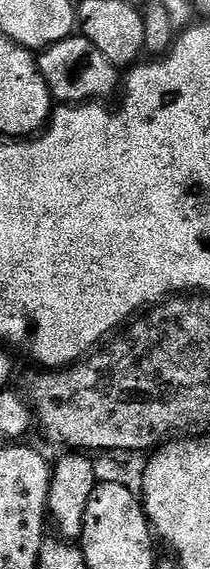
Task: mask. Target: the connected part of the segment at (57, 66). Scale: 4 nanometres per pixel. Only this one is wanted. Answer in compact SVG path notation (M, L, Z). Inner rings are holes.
M70 37L44 48L37 59L37 67L43 73L43 81L47 81L54 100L61 105L105 101L119 87L118 68L113 67L111 61L107 61L107 57L103 57L103 53L83 37Z

